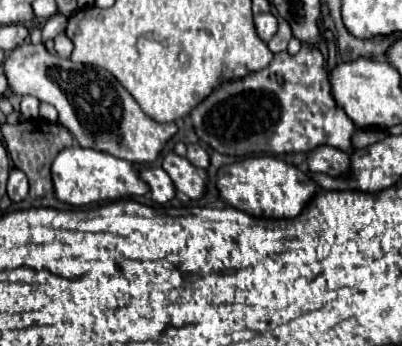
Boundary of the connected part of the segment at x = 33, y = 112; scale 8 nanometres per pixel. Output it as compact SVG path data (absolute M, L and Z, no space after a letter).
M25 96L21 100L21 114L25 120L33 120L39 116L39 100L33 96Z

